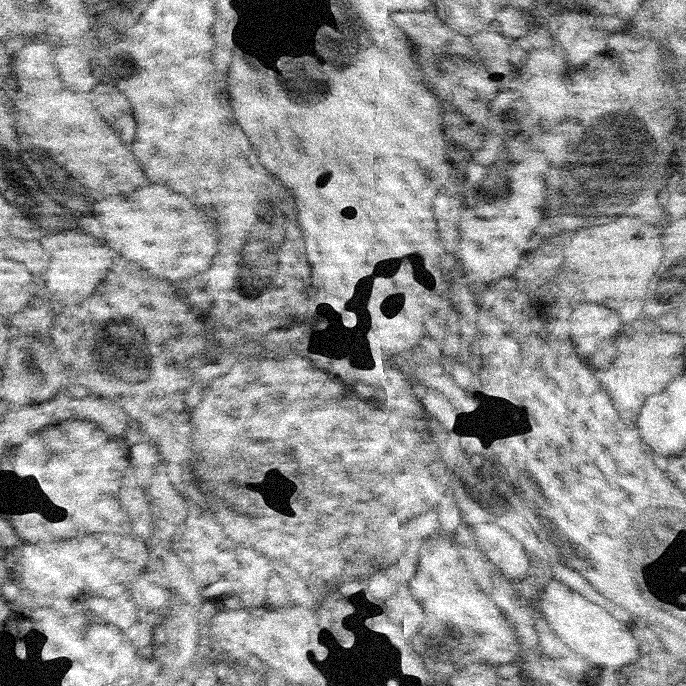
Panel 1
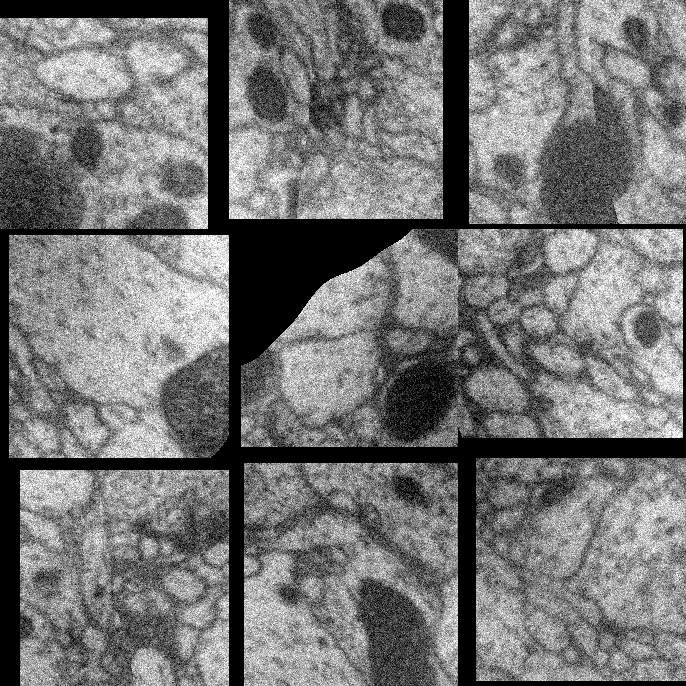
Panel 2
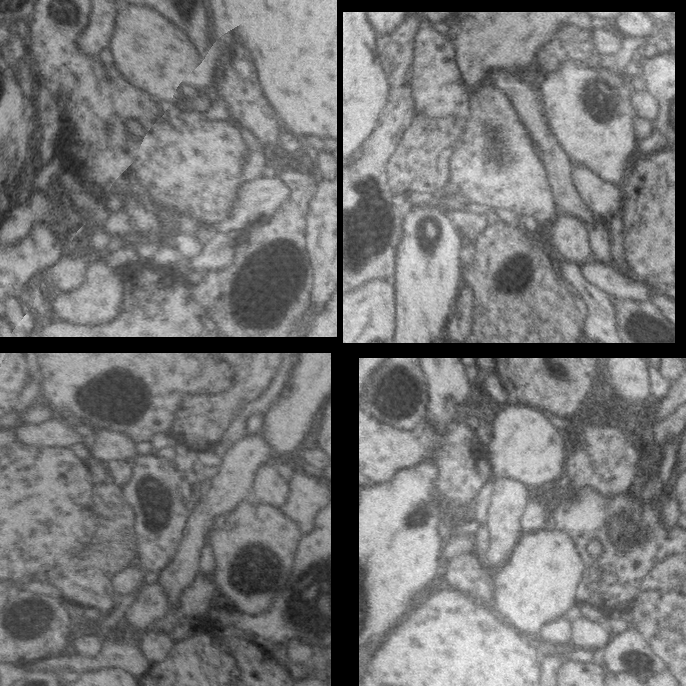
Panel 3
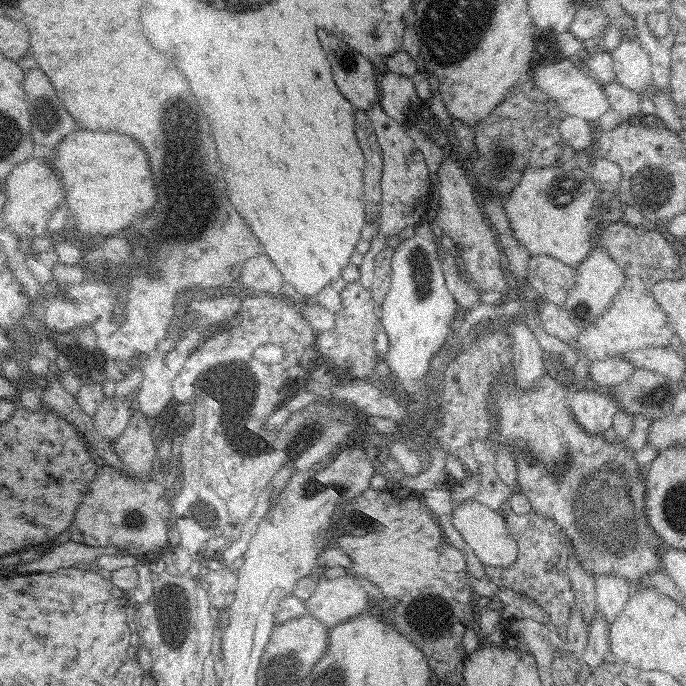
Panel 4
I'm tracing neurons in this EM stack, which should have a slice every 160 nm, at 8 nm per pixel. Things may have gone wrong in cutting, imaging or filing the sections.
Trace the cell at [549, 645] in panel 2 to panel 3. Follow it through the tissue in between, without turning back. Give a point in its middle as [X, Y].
[94, 305]

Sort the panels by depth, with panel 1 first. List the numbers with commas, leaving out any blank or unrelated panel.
1, 2, 4, 3

